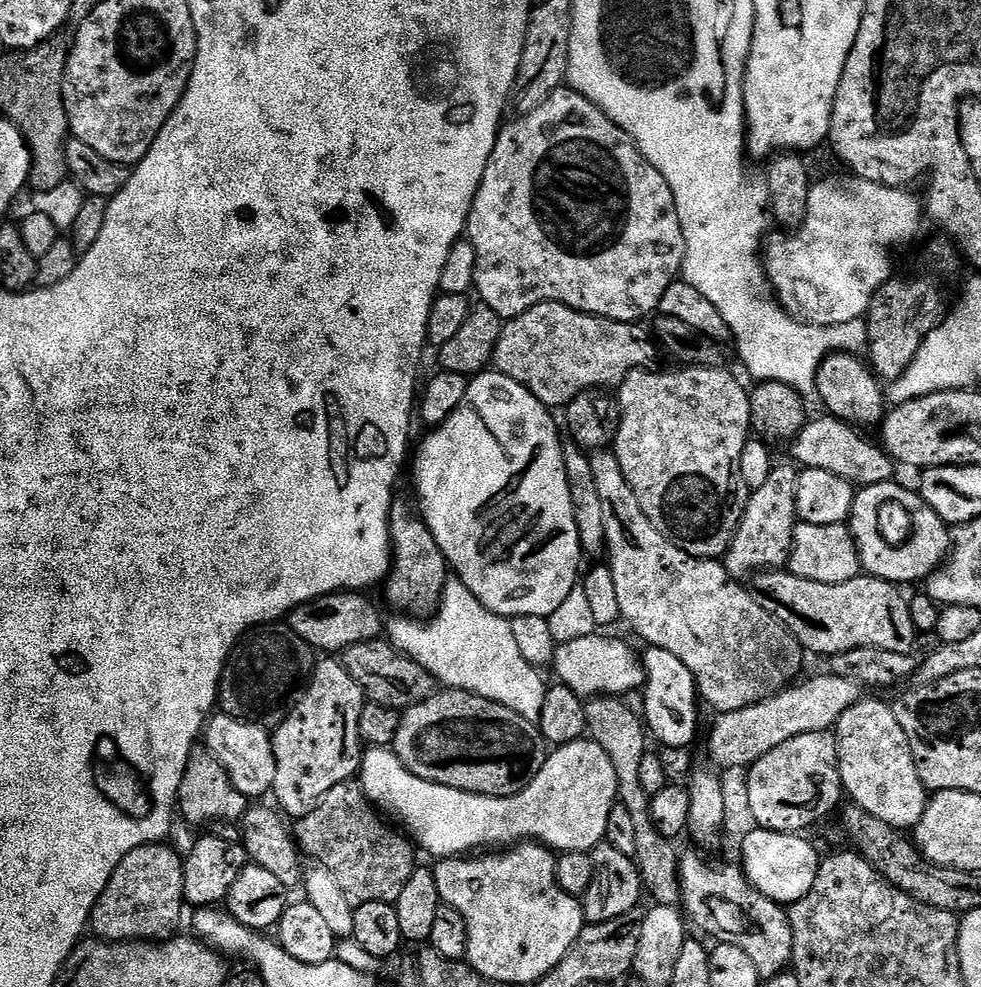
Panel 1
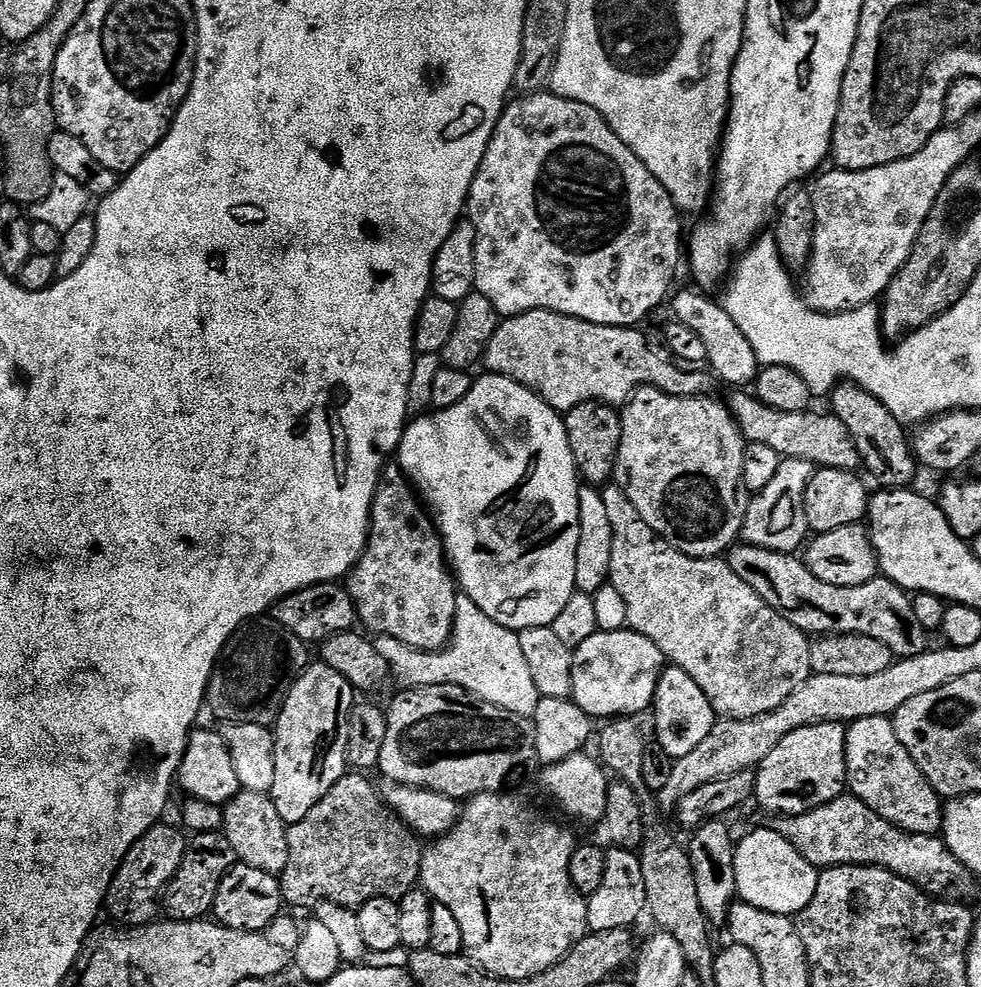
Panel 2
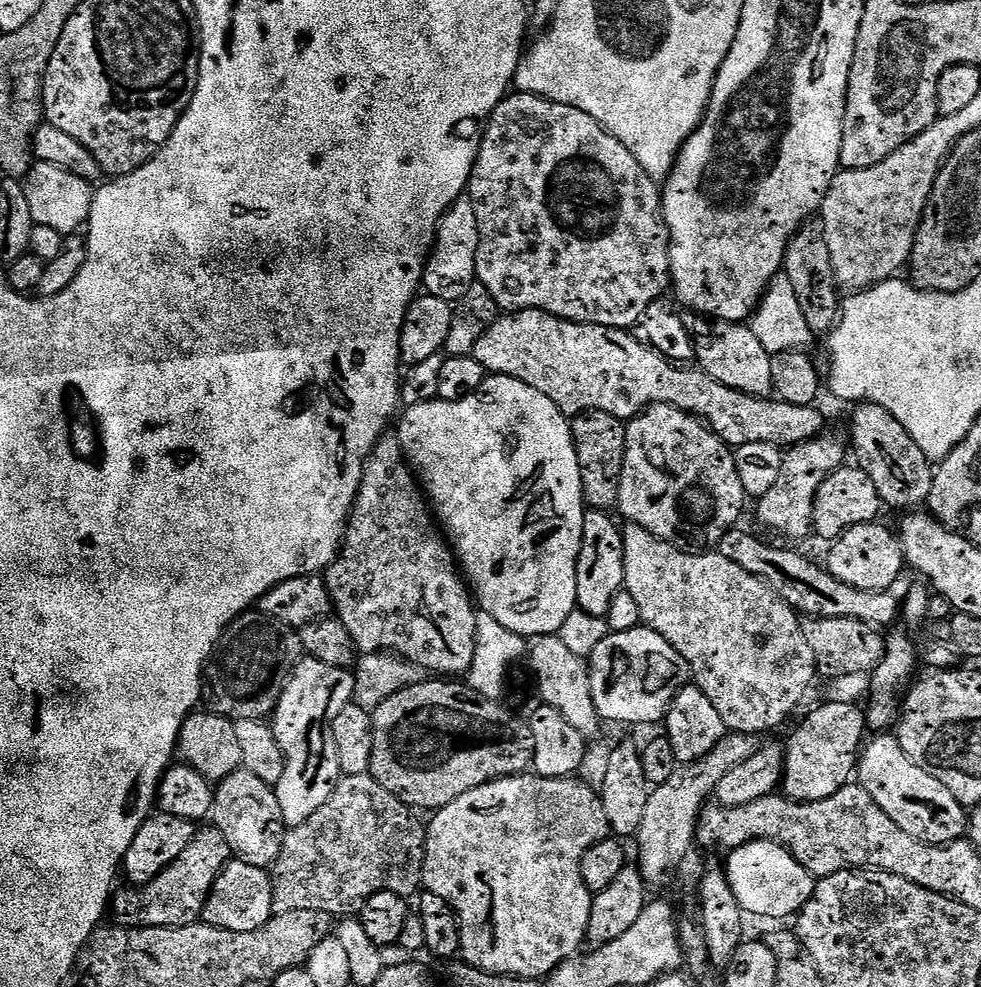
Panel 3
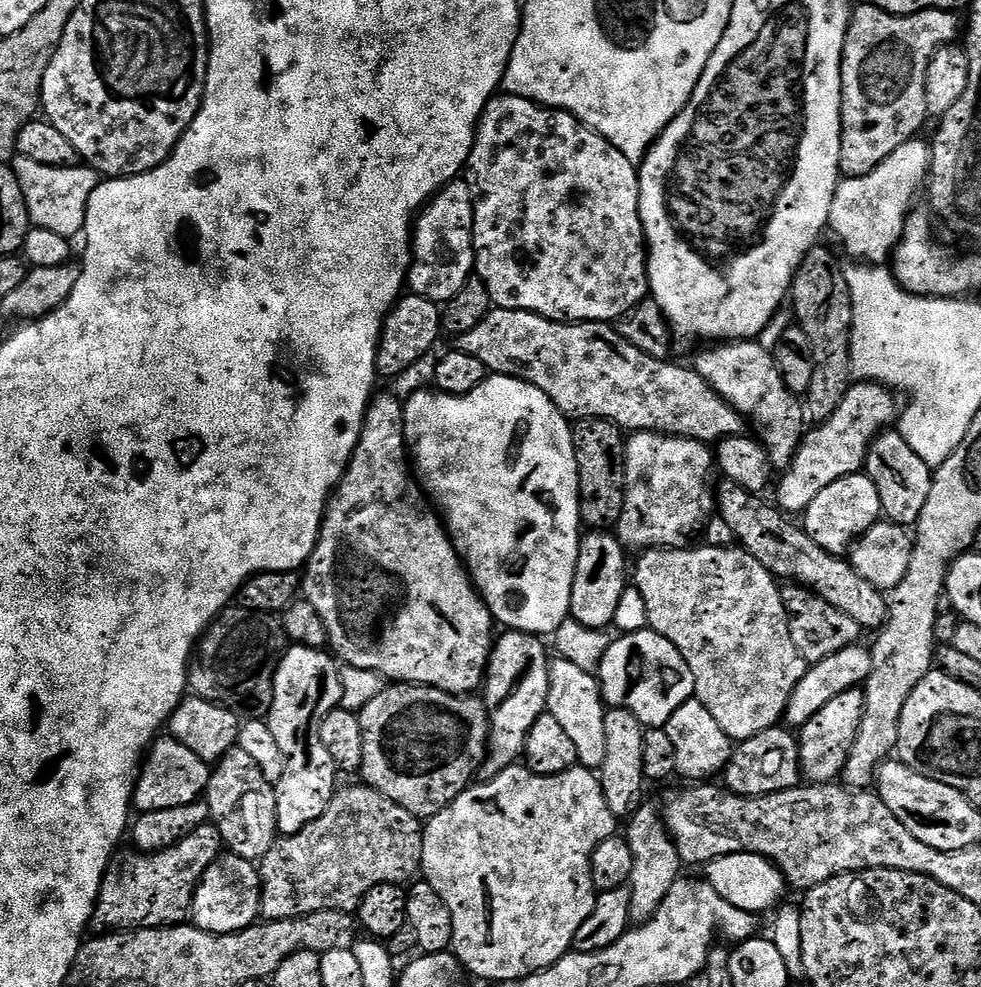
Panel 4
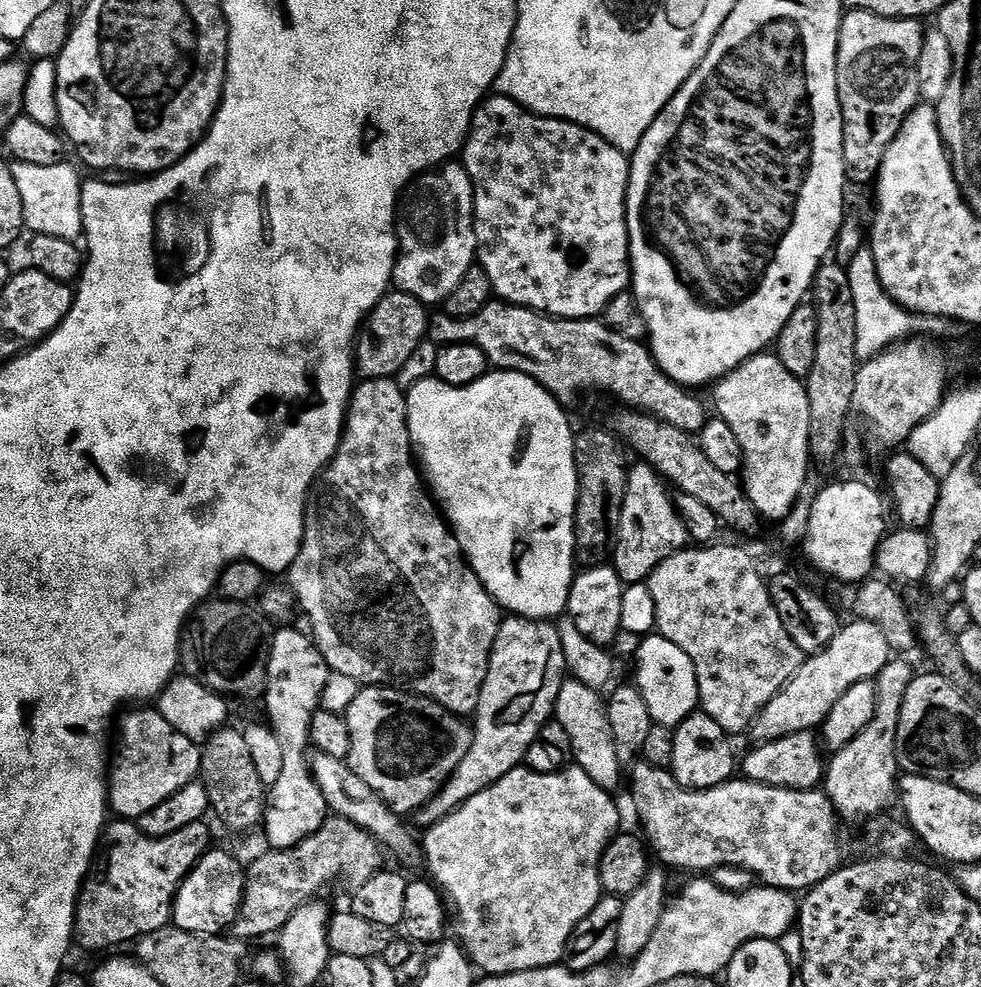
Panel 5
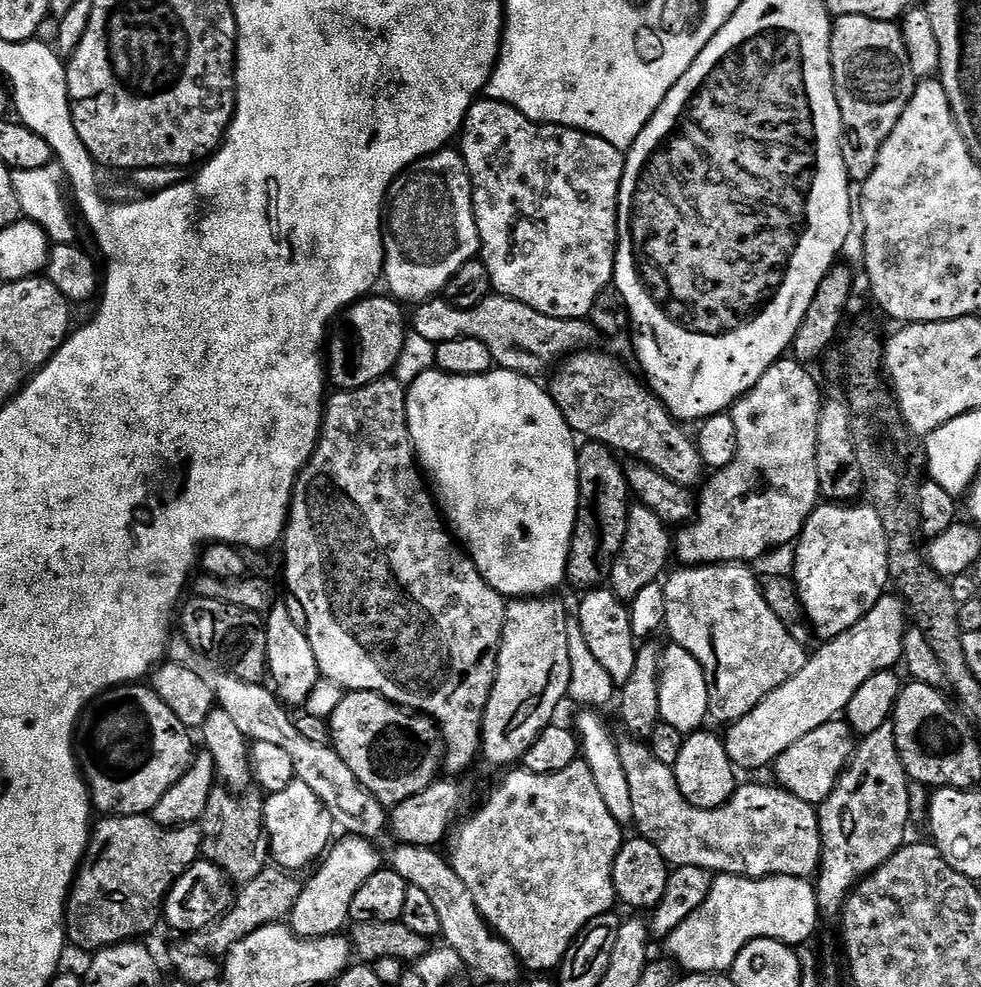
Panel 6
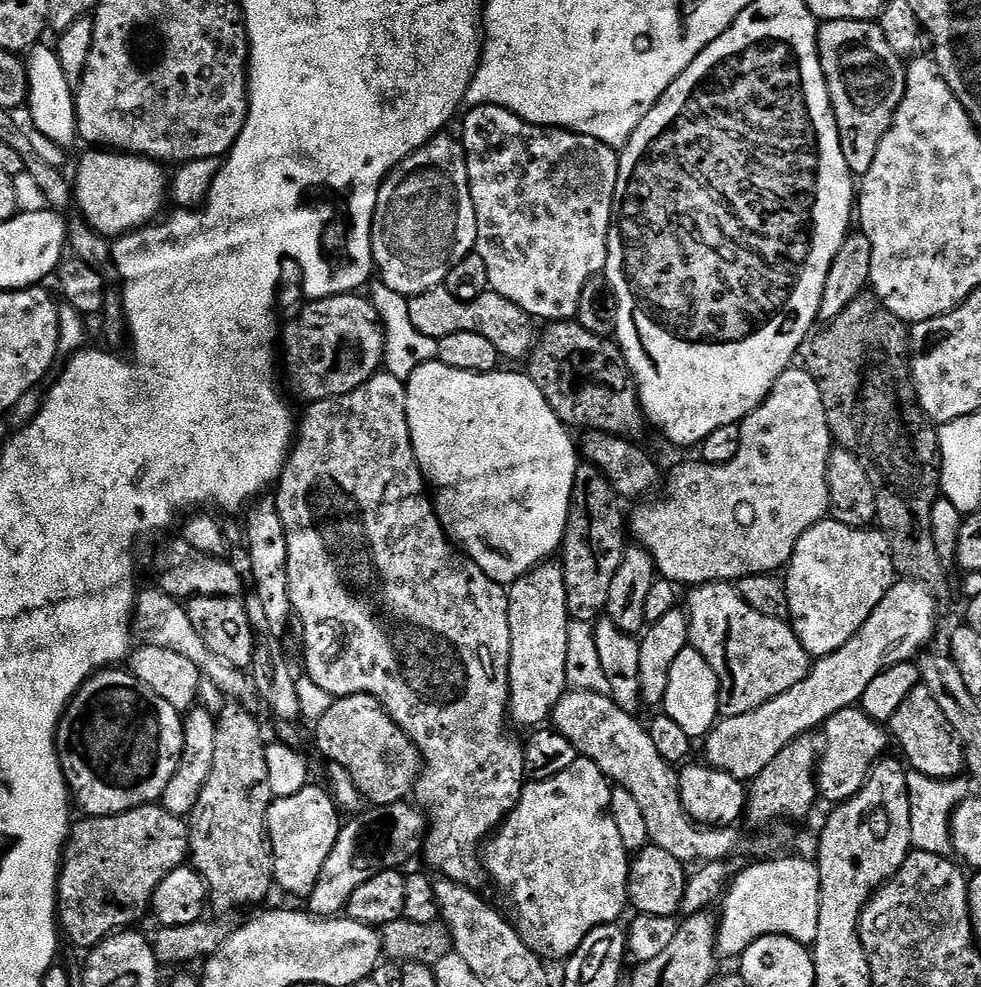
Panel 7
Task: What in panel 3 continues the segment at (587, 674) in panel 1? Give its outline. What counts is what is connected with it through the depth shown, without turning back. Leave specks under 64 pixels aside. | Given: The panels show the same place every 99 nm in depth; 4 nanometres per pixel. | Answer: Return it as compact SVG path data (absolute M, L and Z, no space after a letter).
M637 626L625 632L609 631L598 646L594 646L591 656L587 657L588 673L590 674L590 694L594 700L596 712L601 721L612 724L652 724L663 721L664 713L676 697L676 693L689 683L688 663L680 657L678 650L662 638L654 630Z

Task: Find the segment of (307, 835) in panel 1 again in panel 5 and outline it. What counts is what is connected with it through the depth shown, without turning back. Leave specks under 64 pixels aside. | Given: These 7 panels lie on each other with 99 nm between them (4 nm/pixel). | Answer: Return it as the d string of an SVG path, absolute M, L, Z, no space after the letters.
M333 815L324 821L315 836L297 844L294 848L268 850L246 868L244 901L240 903L240 913L230 932L235 939L251 942L259 936L279 933L286 926L290 914L303 904L310 904L321 895L327 884L340 880L343 876L357 876L363 882L369 876L381 871L381 845L366 830L354 826L346 818Z

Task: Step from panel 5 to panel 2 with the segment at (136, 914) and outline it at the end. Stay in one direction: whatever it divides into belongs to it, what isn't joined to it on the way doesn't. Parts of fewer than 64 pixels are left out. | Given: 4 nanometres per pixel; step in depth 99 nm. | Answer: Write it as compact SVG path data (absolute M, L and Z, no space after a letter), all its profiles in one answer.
M223 831L201 832L191 837L188 852L182 858L182 866L174 874L162 896L162 904L168 907L167 915L173 920L198 920L207 917L214 906L218 886L232 865L237 863L234 850Z

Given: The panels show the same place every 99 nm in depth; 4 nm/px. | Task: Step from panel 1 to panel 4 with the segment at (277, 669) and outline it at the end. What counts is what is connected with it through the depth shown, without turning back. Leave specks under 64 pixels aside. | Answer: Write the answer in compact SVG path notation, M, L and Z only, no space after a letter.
M229 606L200 637L188 666L191 695L231 708L237 716L262 720L272 709L272 680L290 641L275 615Z

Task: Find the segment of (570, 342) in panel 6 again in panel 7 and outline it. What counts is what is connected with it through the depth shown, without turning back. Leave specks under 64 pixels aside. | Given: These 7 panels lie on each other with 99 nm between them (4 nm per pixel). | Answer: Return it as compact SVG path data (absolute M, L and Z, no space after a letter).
M441 286L411 297L408 305L410 322L414 322L416 329L426 334L426 338L437 341L446 338L446 334L458 334L462 330L477 332L493 344L494 350L498 350L498 354L505 361L523 361L532 353L538 339L538 328L535 328L537 325L533 317L528 316L522 306L510 302L510 298L502 298L502 294L491 290L483 292L476 300L467 304L454 298L448 288Z

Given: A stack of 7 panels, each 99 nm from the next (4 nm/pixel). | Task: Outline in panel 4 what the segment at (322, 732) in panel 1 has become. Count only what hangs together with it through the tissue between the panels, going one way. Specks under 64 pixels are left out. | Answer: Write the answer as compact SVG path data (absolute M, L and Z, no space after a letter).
M301 644L285 651L272 680L272 709L266 717L284 755L284 773L274 784L276 831L281 837L298 834L298 830L314 822L314 818L322 818L337 791L338 769L326 746L322 746L319 726L323 712L341 707L343 699L340 668L327 651Z

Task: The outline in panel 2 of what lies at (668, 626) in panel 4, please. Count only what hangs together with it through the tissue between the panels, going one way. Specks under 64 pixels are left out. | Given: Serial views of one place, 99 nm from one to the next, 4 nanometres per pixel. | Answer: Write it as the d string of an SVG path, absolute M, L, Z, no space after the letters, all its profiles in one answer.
M605 487L600 494L602 502L606 502L606 515L610 517L612 527L608 579L610 585L622 594L622 599L626 602L627 627L631 631L650 638L650 642L654 642L654 646L658 646L658 650L662 650L665 661L671 667L686 670L686 674L690 674L690 678L694 678L694 682L698 682L698 686L702 686L702 694L706 694L706 698L710 698L710 706L716 711L717 717L725 720L745 720L746 718L758 718L758 714L768 714L770 710L778 710L778 706L782 706L782 702L786 702L786 698L790 698L790 694L794 694L794 690L798 690L798 686L802 686L802 682L806 682L806 678L810 678L814 674L810 662L810 650L812 649L810 636L798 626L788 622L780 610L771 608L746 582L742 582L741 578L734 574L723 559L699 560L693 556L682 554L674 546L670 546L670 542L663 540L657 532L650 530L650 526L646 526L646 522L642 522L642 514L638 514L638 510L634 510L634 502L630 502L623 487L612 487Z

